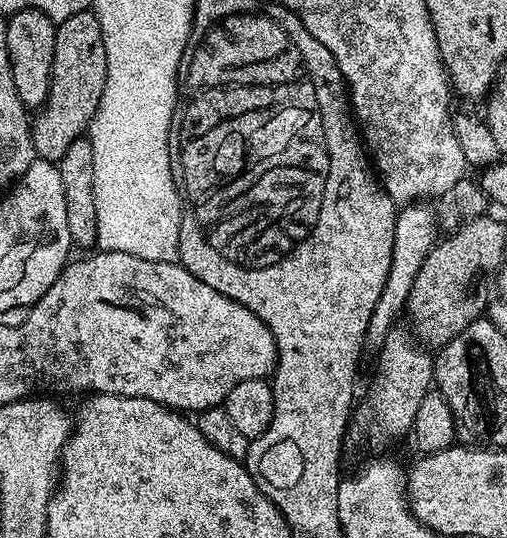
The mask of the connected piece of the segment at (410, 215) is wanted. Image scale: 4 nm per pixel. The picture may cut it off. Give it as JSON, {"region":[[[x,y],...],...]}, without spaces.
{"region":[[[407,205],[395,216],[395,232],[393,233],[393,257],[389,265],[389,277],[385,281],[385,289],[381,289],[381,297],[369,317],[364,346],[378,348],[391,328],[400,322],[399,314],[404,314],[407,298],[413,288],[414,278],[426,261],[427,254],[434,249],[437,242],[435,236],[435,211],[431,205]]]}

